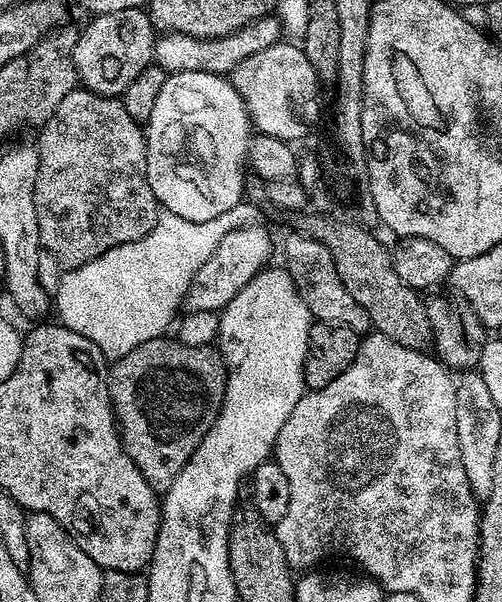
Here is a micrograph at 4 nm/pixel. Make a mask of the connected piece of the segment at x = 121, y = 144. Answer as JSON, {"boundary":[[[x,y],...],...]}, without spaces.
{"boundary":[[[77,88],[57,104],[53,116],[38,131],[39,142],[39,171],[37,172],[37,184],[35,185],[35,207],[37,208],[37,232],[39,233],[39,245],[46,253],[55,257],[55,261],[63,268],[74,268],[109,252],[109,248],[120,246],[126,242],[136,242],[144,238],[157,224],[161,213],[161,207],[153,194],[146,170],[147,135],[144,127],[125,110],[125,104],[119,98],[110,98],[94,94],[92,90]]]}

